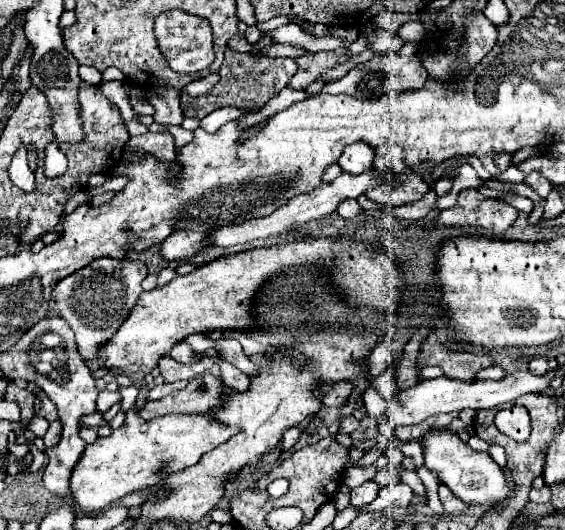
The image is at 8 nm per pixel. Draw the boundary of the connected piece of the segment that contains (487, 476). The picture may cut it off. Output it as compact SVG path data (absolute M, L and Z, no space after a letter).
M430 431L424 435L424 465L450 487L454 497L468 505L490 505L496 507L506 497L510 497L510 487L504 471L492 461L488 453L472 451L458 435L452 431Z

